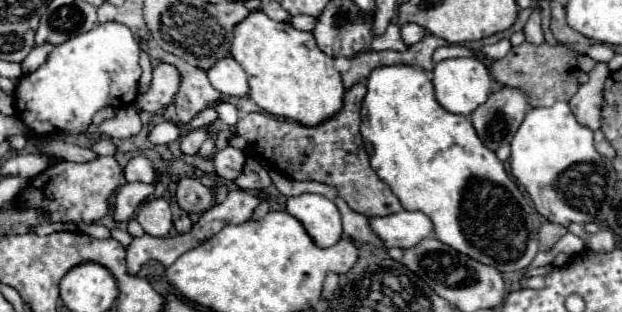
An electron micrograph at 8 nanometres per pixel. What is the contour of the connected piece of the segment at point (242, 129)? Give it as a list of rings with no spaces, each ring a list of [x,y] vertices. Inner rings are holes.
[[[358,83],[344,95],[342,109],[322,121],[320,125],[306,127],[298,121],[280,119],[268,113],[248,113],[238,121],[238,135],[244,137],[250,149],[260,157],[280,169],[284,175],[290,175],[298,181],[322,181],[334,185],[338,195],[358,213],[372,215],[390,215],[402,211],[402,203],[392,193],[392,189],[380,181],[376,171],[370,165],[370,157],[364,149],[360,135],[360,107],[366,97],[366,85]]]

